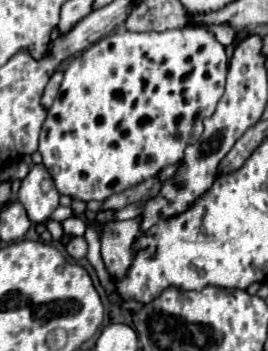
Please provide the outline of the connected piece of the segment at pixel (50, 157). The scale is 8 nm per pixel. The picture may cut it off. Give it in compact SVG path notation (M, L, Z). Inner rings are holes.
M182 27L182 29L148 31L148 33L134 33L134 31L110 33L108 37L100 39L98 43L94 43L92 47L88 47L86 51L76 55L70 61L70 67L64 71L64 81L62 81L62 87L60 87L60 93L58 93L54 105L48 109L48 117L44 121L44 127L40 133L40 147L38 147L38 151L42 153L42 163L48 167L52 179L56 181L60 195L70 195L72 199L80 199L80 201L92 201L92 199L104 201L114 193L122 193L122 191L146 181L148 177L154 177L164 167L178 163L184 157L186 147L192 145L194 141L198 141L198 137L202 135L204 117L210 117L214 113L216 103L224 93L226 65L228 65L226 47L206 27Z

